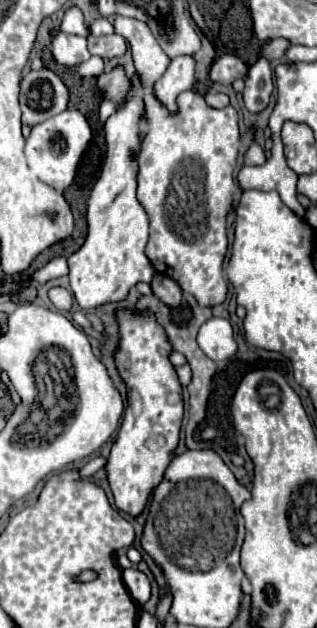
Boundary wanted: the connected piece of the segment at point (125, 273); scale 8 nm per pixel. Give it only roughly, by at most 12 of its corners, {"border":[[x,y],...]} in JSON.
{"border":[[117,65],[97,77],[107,155],[69,255],[83,309],[155,275],[137,199],[143,99]]}

